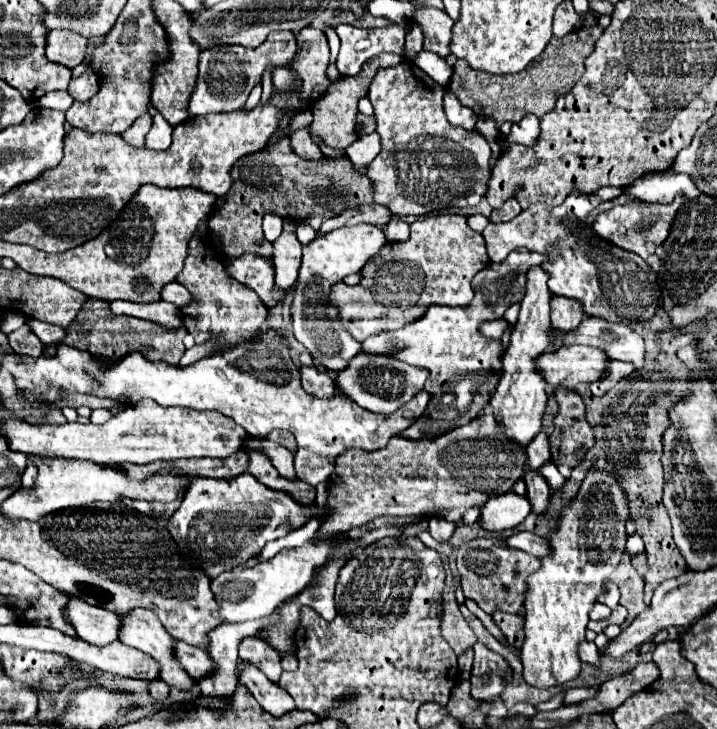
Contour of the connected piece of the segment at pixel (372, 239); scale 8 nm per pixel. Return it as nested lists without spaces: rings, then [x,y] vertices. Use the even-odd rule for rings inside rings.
[[[358,223],[354,227],[340,227],[334,229],[328,235],[318,235],[312,243],[304,245],[302,255],[302,267],[298,273],[298,287],[294,293],[294,301],[290,305],[292,319],[294,319],[294,337],[310,351],[314,361],[322,363],[330,371],[342,371],[348,367],[350,359],[358,355],[360,343],[350,339],[342,327],[338,327],[338,321],[330,321],[338,315],[328,303],[326,295],[330,293],[330,287],[342,277],[350,273],[358,273],[368,259],[378,255],[378,251],[388,243],[384,229],[370,225],[370,223]]]

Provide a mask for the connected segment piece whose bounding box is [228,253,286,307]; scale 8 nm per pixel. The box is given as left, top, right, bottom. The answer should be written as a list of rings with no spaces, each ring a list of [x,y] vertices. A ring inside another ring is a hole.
[[[246,253],[246,255],[230,261],[228,271],[234,279],[252,287],[260,295],[260,299],[266,307],[276,305],[286,295],[284,291],[274,291],[274,269],[272,269],[270,261],[262,259],[260,255]]]

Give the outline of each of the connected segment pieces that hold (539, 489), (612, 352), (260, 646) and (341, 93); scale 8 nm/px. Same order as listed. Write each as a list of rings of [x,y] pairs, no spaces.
[[[526,469],[524,473],[524,481],[528,485],[528,499],[532,505],[534,513],[544,513],[546,505],[548,505],[548,497],[550,497],[550,485],[546,483],[546,479],[534,471],[534,469]]]
[[[584,317],[572,331],[550,331],[550,343],[562,339],[562,345],[590,345],[602,349],[612,359],[632,361],[636,369],[644,365],[644,341],[624,323],[610,323],[602,317]]]
[[[250,635],[240,641],[240,659],[256,663],[256,667],[274,683],[278,683],[282,667],[280,653],[260,635]]]
[[[380,53],[380,55],[372,57],[370,61],[366,61],[362,71],[356,77],[340,77],[334,83],[334,87],[330,87],[330,91],[312,107],[314,121],[308,127],[310,135],[320,137],[332,149],[346,149],[350,143],[354,143],[358,139],[358,135],[354,131],[354,119],[356,119],[356,113],[358,113],[358,99],[368,93],[370,81],[380,67],[392,67],[392,65],[398,65],[400,61],[402,61],[402,57],[398,57],[394,53]]]

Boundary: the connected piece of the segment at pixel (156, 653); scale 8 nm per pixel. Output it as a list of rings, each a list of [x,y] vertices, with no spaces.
[[[132,609],[128,613],[122,613],[120,619],[122,625],[118,629],[118,639],[128,647],[134,647],[158,659],[158,663],[162,665],[162,681],[178,689],[192,687],[190,675],[186,675],[186,671],[178,667],[174,659],[174,639],[166,633],[154,611]]]

